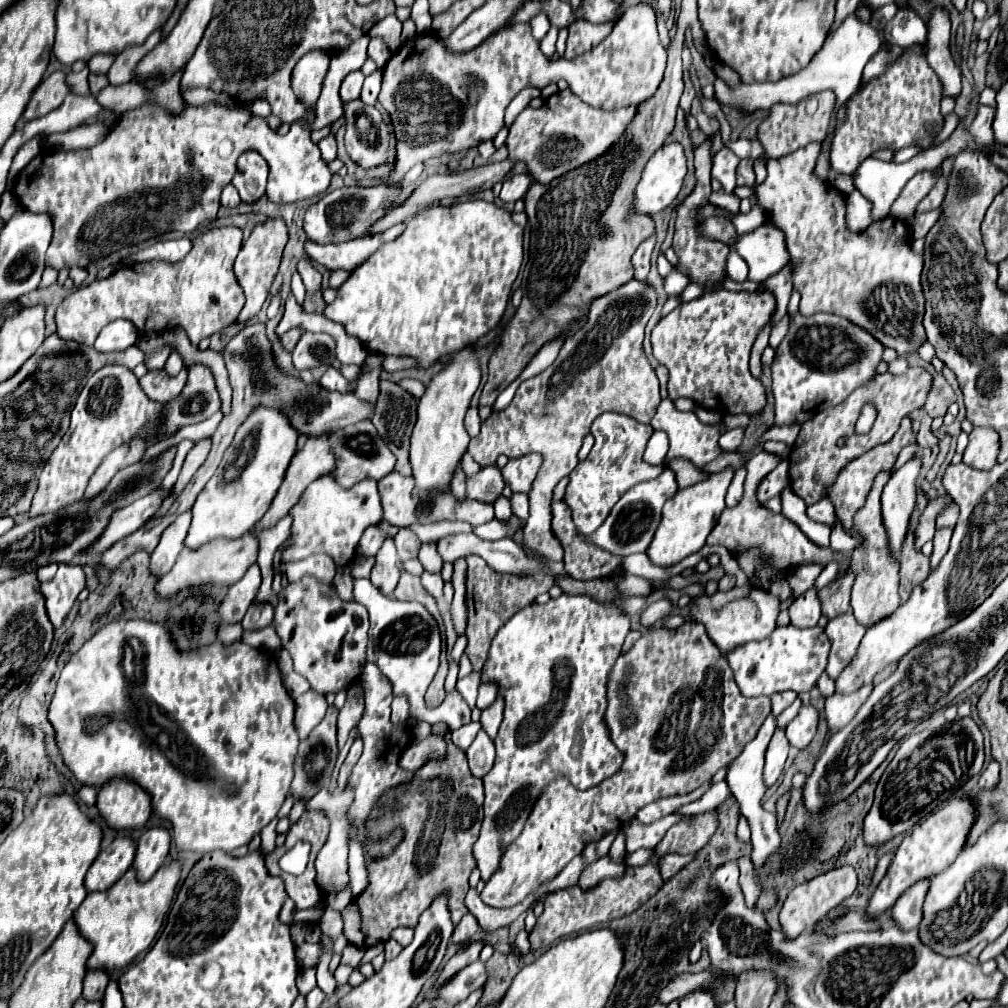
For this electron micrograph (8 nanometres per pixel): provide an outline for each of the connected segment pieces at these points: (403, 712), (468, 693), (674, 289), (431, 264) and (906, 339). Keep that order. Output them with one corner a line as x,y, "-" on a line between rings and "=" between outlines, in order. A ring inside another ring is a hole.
397,696
393,700
393,714
391,714
391,722
393,724
405,724
409,720
409,704
407,698
=
473,671
468,676
458,679
457,681
457,690
459,690
459,694
465,698
465,702
467,702
471,709
476,706
480,676
481,671
=
671,272
669,276
663,278
663,288
669,296
675,296
675,294
681,294
681,290
687,286
687,276
679,274
679,272
=
479,200
479,202
463,202
463,204
449,206
449,208
431,206
431,208
421,210
407,224
405,232
397,240
383,244
369,260
365,260
365,264
361,264
359,268
355,268
351,272
351,276
341,284
335,302
331,302
327,306
325,316
329,320
345,324
347,332
353,334
353,336
357,336
367,350
371,350
371,352
383,352
383,354
405,354
405,356
413,356
413,358
419,360
419,368
429,368
431,364
435,364
435,360
439,356
463,350
465,346
469,346
477,338
485,336
489,330
493,330
501,322
503,312
507,308
509,294
511,294
511,284
515,282
515,278
519,274
519,268
521,268
521,260
523,260
523,230
511,220
511,214
505,208
499,208
499,206
483,202
483,200
=
811,142
797,152
783,156
783,158
769,158
767,160
767,178
761,184
753,186
755,192
755,204
763,206
771,216
777,228
785,232
787,240
787,250
791,254
791,260
795,262
793,270
793,288
799,290
801,294
801,304
799,312
801,316
813,316
817,312
827,312
827,314
837,314
845,316
851,322
859,324
867,332
871,332
877,340
881,340
887,348
895,348
899,354
909,354
911,350
917,350
923,340
925,340
925,330
923,330
923,292
921,292
921,270
923,270
923,256
913,254
909,248
909,236
907,236
907,226
903,220
893,220
885,218
879,222
873,222
863,234
853,234
845,226
845,196
839,192
835,186
829,186
827,182
819,180
813,174
815,160
819,156
819,142
-
887,284
895,284
901,288
895,292
895,296
901,296
901,302
895,304
895,328
897,328
897,338
885,332
885,324
881,324
879,316
871,312
869,308
869,298
875,294
877,288

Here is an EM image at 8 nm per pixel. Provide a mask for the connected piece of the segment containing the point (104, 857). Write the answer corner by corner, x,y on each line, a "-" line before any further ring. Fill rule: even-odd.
117,836
109,848
101,850
97,860
91,864
87,876
85,876
85,890
107,890
113,886
133,864
135,856
135,844
129,838

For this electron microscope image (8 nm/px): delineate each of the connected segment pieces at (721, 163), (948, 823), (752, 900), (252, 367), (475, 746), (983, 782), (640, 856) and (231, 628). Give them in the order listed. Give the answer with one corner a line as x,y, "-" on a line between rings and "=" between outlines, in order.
725,146
719,152
715,152
715,156
713,156
711,176
717,178
723,184
725,192
729,192
729,194
735,188
735,168
737,168
737,164
739,164
739,158
733,152
729,152
729,148
725,148
=
967,796
951,800
947,806
943,806
941,810
933,812
925,822
917,824
913,830
909,830
901,842
901,846
897,848
885,878
879,882
875,894
869,900
867,906
867,916
869,918
877,918
881,914
885,914
895,902
897,898
909,888
913,886
917,880
925,880
925,878
933,878
939,872
943,872
945,868
951,866
951,862
959,856
965,838
969,834
971,824
975,822
975,814
973,814
973,804
971,800
967,800
=
750,857
740,858
738,861
740,869
739,883
745,897
747,906
751,909
756,908
756,902
761,894
753,879
753,863
=
251,322
247,324
239,334
235,334
229,344
225,346
223,358
229,370
229,380
233,386
233,412
229,416
225,416
219,424
219,428
213,434
213,446
211,452
207,456
207,460
203,462
203,466
197,470
197,474
191,478
191,482
185,486
185,490
179,494
179,498
173,502
173,506
159,518
149,520
147,524
143,524
137,532
129,534
125,540
119,540
117,544
113,544
109,550
103,552
101,556
101,564
109,570
117,568
123,560
127,560
133,552
145,550
145,552
153,552
153,548
157,546
161,532
185,510
189,510
197,498
197,492
203,490
203,486
207,484
207,480
213,476
213,472
217,470
225,448
231,444
237,428
249,418
249,412
253,412
253,408
259,406
267,406
267,408
277,408
279,412
285,412
285,416
289,418
289,422
293,422
293,428
297,428
299,434
305,434
307,438
313,436
323,436
329,430
339,430
345,428
349,424
355,424
363,418
373,418
373,404
361,402
355,398
355,394
341,394
341,392
331,392
319,386
319,382
307,384
297,376
285,374
277,364
275,364
275,356
271,350
271,340
267,338
265,332
265,324
263,322
=
481,728
477,738
473,740
471,748
467,750
467,760
469,760
469,768
477,778
483,778
491,766
493,766
493,758
495,758
495,744
493,740
487,736
487,732
=
991,760
991,764
983,770
981,778
979,778
979,788
995,788
997,780
1000,778
1000,764
=
639,849
633,853
627,853
625,863
627,866
640,866
644,865
650,860
655,850
653,849
=
241,623
230,624
227,626
221,625
217,632
217,638
225,644
225,646
229,646
233,642
241,641
243,634
243,629

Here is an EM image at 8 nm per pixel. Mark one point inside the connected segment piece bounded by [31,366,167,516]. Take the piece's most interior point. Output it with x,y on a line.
112,409

